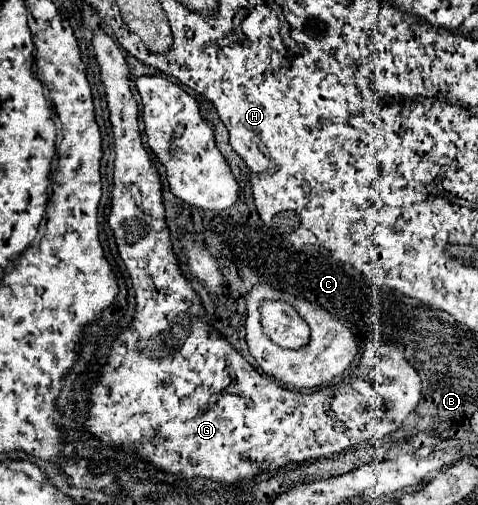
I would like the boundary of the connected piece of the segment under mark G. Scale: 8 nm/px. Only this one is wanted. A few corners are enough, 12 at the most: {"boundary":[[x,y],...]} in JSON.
{"boundary":[[103,29],[111,215],[131,325],[83,429],[221,485],[395,433],[421,399],[367,340],[289,391],[179,273],[127,61]]}

